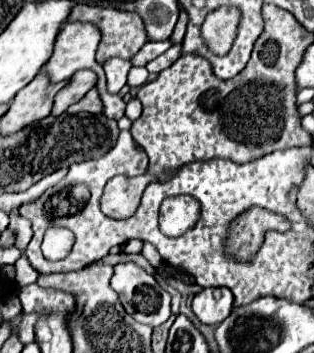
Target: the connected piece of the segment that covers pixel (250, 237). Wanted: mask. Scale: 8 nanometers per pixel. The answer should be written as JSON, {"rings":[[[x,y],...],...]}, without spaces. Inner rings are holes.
{"rings":[[[255,206],[249,210],[249,214],[241,214],[241,218],[229,226],[225,254],[229,254],[229,258],[241,258],[241,262],[249,262],[249,258],[253,258],[253,254],[257,254],[261,248],[261,238],[265,238],[269,230],[289,230],[287,224],[289,221],[285,217]]]}

